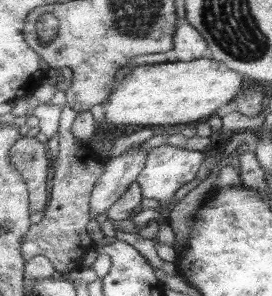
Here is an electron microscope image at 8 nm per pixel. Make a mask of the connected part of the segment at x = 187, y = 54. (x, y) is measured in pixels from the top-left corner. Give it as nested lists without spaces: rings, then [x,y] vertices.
[[[185,20],[178,24],[175,32],[175,48],[177,61],[196,59],[213,59],[208,43],[204,37]]]

